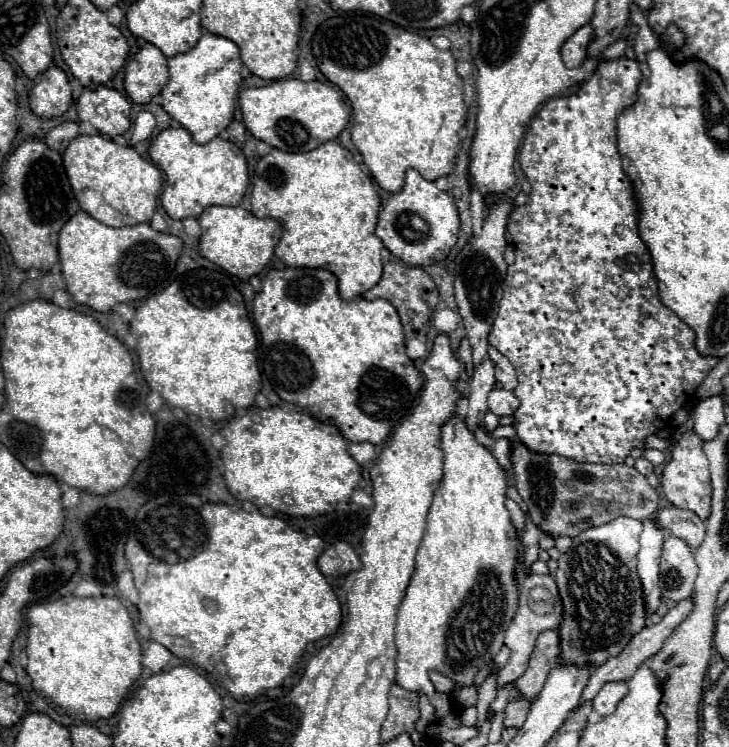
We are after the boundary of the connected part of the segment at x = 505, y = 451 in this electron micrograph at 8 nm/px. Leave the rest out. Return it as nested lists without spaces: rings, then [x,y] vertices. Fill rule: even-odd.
[[[498,439],[492,447],[488,447],[488,451],[496,457],[496,461],[500,463],[500,467],[504,469],[508,481],[512,479],[512,463],[510,463],[510,441],[508,439]]]

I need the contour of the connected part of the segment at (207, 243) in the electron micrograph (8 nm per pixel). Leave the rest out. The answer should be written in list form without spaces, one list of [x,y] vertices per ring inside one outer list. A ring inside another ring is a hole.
[[[212,205],[204,209],[198,221],[202,227],[200,255],[242,281],[248,281],[252,275],[258,275],[268,265],[276,241],[282,237],[282,225],[276,219],[256,217],[242,207]]]

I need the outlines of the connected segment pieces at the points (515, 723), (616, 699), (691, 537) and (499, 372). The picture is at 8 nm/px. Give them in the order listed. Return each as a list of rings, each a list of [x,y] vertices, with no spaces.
[[[516,685],[510,687],[510,695],[508,695],[508,705],[504,709],[504,727],[514,727],[520,729],[530,713],[532,701],[528,701],[528,697],[524,697]]]
[[[626,681],[606,683],[606,685],[600,689],[600,693],[592,699],[592,707],[594,707],[594,711],[596,711],[596,713],[600,713],[602,717],[604,717],[604,715],[614,713],[616,705],[618,705],[618,703],[620,703],[620,699],[624,697],[624,693],[628,693],[628,687],[626,687],[626,685]]]
[[[678,507],[660,509],[656,521],[660,521],[660,525],[670,529],[676,537],[684,537],[684,541],[688,541],[688,545],[692,547],[698,547],[704,541],[706,523],[688,509],[678,509]]]
[[[488,347],[488,357],[490,357],[492,363],[494,363],[496,379],[502,383],[502,387],[504,387],[504,389],[510,389],[510,391],[516,389],[518,379],[516,379],[516,371],[514,371],[512,363],[510,363],[500,351],[496,351],[494,347]]]

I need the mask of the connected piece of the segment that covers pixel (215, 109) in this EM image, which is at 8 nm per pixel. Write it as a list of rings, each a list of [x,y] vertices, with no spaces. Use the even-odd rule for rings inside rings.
[[[204,33],[196,47],[168,59],[170,81],[162,89],[162,107],[188,129],[196,143],[208,143],[222,135],[236,109],[236,97],[242,83],[242,61],[238,45],[226,37]]]

